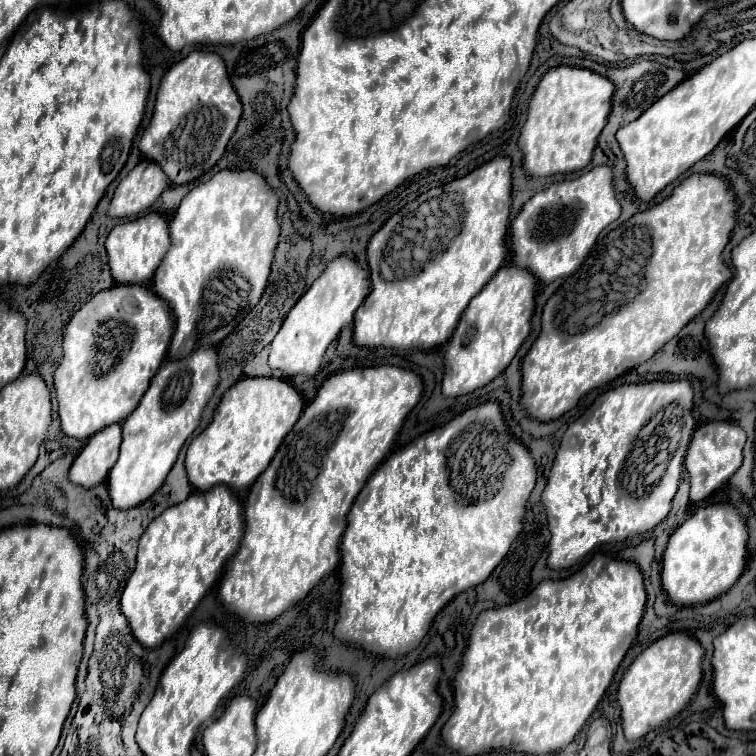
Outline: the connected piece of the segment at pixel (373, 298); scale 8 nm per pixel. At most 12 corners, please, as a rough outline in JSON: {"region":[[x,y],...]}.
{"region":[[509,158],[367,246],[353,344],[443,346],[503,264]]}

